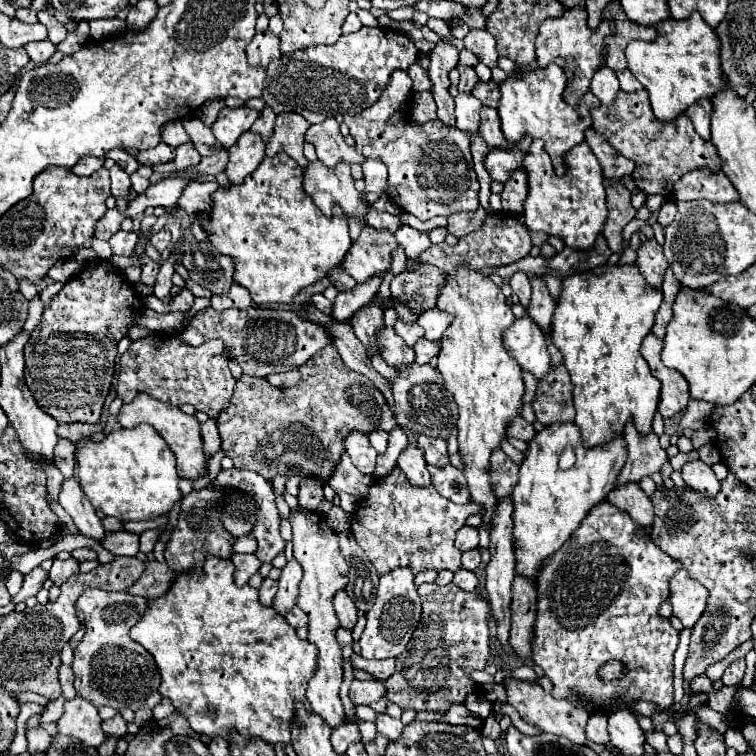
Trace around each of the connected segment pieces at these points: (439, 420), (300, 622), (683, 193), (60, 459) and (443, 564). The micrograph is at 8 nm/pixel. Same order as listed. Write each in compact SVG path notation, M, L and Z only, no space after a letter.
M425 364L425 366L409 366L399 370L399 376L395 380L389 380L393 386L393 398L395 398L395 416L397 424L401 428L407 428L415 434L425 434L431 438L449 438L451 430L455 428L457 418L457 406L451 398L451 392L443 386L443 376L437 368Z
M297 606L285 616L285 620L287 620L291 626L307 626L307 614L303 614L303 610L297 608Z
M693 170L675 184L675 200L709 200L709 202L737 202L739 194L723 172L711 174L709 170Z
M59 438L55 448L55 466L61 470L65 478L73 478L73 470L75 470L73 456L75 456L75 444L71 444L65 438Z
M395 466L387 476L373 482L369 498L357 506L351 532L379 574L385 574L397 566L411 566L415 574L429 568L437 572L459 572L461 552L453 546L455 532L465 524L467 516L475 512L483 514L483 508L475 502L467 502L463 506L451 504L447 498L439 496L433 486L413 486L403 470Z

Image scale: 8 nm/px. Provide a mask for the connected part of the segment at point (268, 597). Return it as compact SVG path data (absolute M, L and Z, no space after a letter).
M265 578L263 584L261 584L261 588L259 588L259 600L261 600L261 604L263 606L271 606L275 592L277 592L277 582Z

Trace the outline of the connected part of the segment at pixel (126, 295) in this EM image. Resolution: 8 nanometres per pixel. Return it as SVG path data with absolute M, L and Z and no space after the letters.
M103 260L85 264L63 286L63 290L45 308L37 330L31 334L25 346L25 380L39 408L43 408L59 424L69 424L69 422L97 424L99 422L101 408L109 394L113 372L115 372L117 342L133 326L131 314L139 306L141 304L135 298L135 292L131 290L131 286L121 278L119 272L109 270Z

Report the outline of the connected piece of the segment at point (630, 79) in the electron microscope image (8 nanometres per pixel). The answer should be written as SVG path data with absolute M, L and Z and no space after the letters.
M629 70L619 72L617 78L619 78L619 82L621 82L621 90L623 90L623 92L637 92L637 90L643 88L643 86L637 82L637 78L635 78Z

